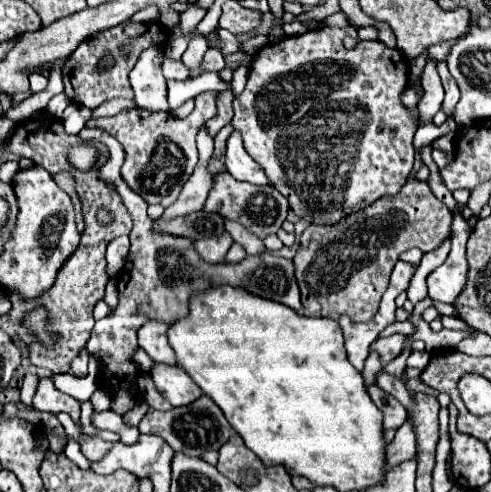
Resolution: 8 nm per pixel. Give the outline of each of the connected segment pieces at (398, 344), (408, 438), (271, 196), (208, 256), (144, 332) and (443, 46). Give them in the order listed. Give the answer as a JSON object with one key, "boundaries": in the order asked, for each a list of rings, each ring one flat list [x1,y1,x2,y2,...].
{"boundaries":[[[391,335,391,337,385,337,385,339,377,339,373,343,373,347,377,349,381,363,389,363,401,353,403,343,405,343,405,335]],[[407,419,395,433,395,439,389,443,387,447,387,467,385,471,389,471,391,467,399,465,401,461,405,459,413,459,415,457,415,451,417,451,417,435,413,431,413,425,411,421]],[[219,173,219,175,215,175,215,185,209,193,205,211,221,213,223,217,239,221,251,233,265,239,267,235,277,233,281,229,281,225,287,217,289,205,287,205,287,199,273,185,259,187,259,185,251,185,251,183,241,183,241,181,235,181,229,173]],[[223,233,223,237,207,237,201,241,195,241,199,255,209,263,221,263,231,245,233,245,233,239,229,237,229,233]],[[147,321,139,329,139,347,155,361,163,365,177,365,175,353,167,341,169,325,159,321]],[[449,41,449,43,437,43,437,45,431,45,429,47,429,51,427,51,427,55,431,57,431,59,437,59,437,61,443,61,445,59,445,55,447,55,447,51,451,49,451,45,453,45,455,41]]]}

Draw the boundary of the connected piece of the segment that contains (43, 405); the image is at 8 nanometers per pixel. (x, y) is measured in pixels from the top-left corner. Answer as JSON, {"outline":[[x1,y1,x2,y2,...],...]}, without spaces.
{"outline":[[49,377,41,379,39,381,39,387,37,387,37,393,33,397,33,407,39,409,39,411,49,411,49,413,69,413,71,419,75,423,79,423,79,401,73,399,71,395,65,395,61,391,55,389,53,381]]}

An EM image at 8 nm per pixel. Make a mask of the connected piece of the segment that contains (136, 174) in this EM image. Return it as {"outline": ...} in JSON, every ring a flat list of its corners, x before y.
{"outline":[[213,91,201,93,195,97,195,109,189,117,177,119,171,113,153,113,145,109,131,109,123,111,113,117,99,117,91,119,87,127,99,127,119,139,119,143,125,147,125,163,123,163,123,179,129,183,129,187,139,193,147,203,159,203,163,207,169,207,177,201,181,187,185,181,193,175,193,169,197,165,197,145,195,137,203,123,215,115,215,95]]}

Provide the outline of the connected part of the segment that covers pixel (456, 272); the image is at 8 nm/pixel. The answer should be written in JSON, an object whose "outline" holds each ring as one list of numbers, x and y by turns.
{"outline":[[455,213,453,227,451,227,451,253,447,261,427,277,429,297,433,301,453,305,455,299,461,295,467,281,465,245,467,245,469,233,471,233,469,223,459,213]]}

